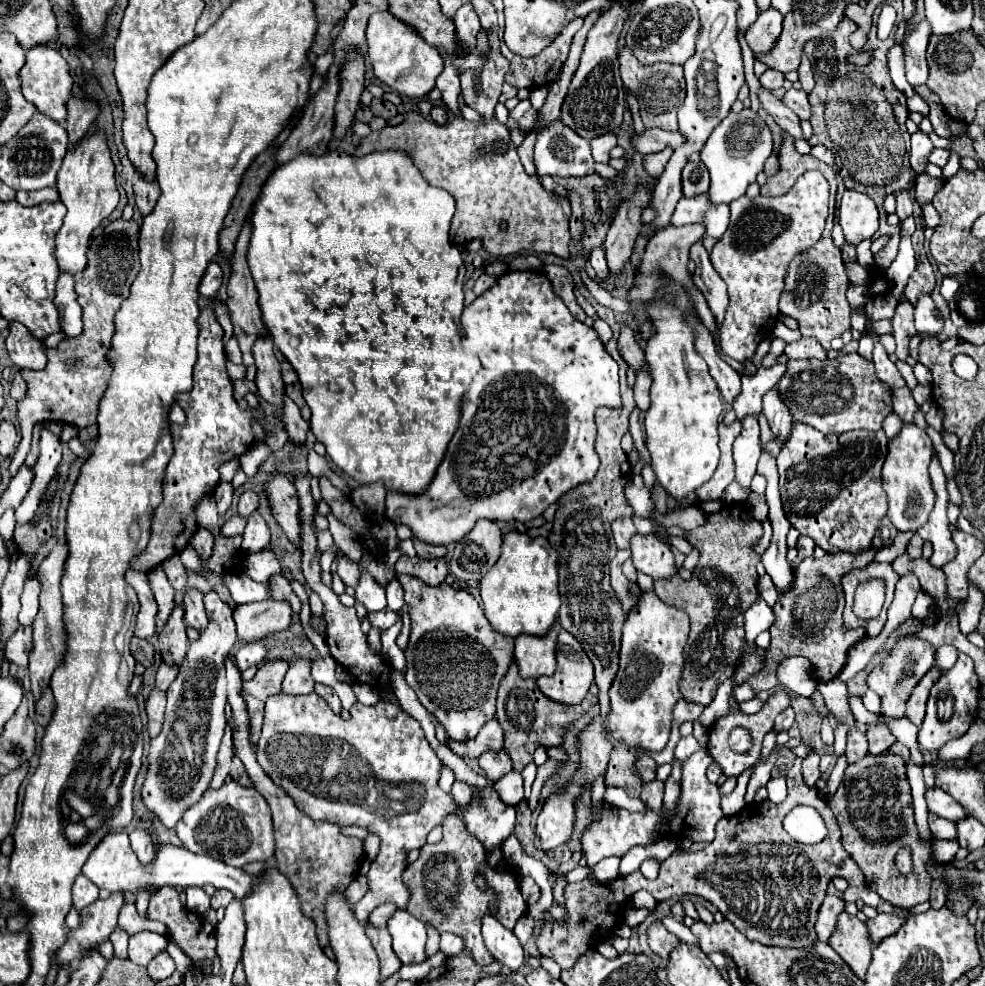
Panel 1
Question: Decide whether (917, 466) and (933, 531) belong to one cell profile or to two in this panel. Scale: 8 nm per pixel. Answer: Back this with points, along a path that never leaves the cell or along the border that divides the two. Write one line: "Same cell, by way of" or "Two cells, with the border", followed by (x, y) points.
Two cells, with the border (917, 533), (920, 528), (924, 527), (924, 524), (928, 523), (936, 503), (936, 493), (934, 492), (929, 473), (931, 461), (936, 456)

